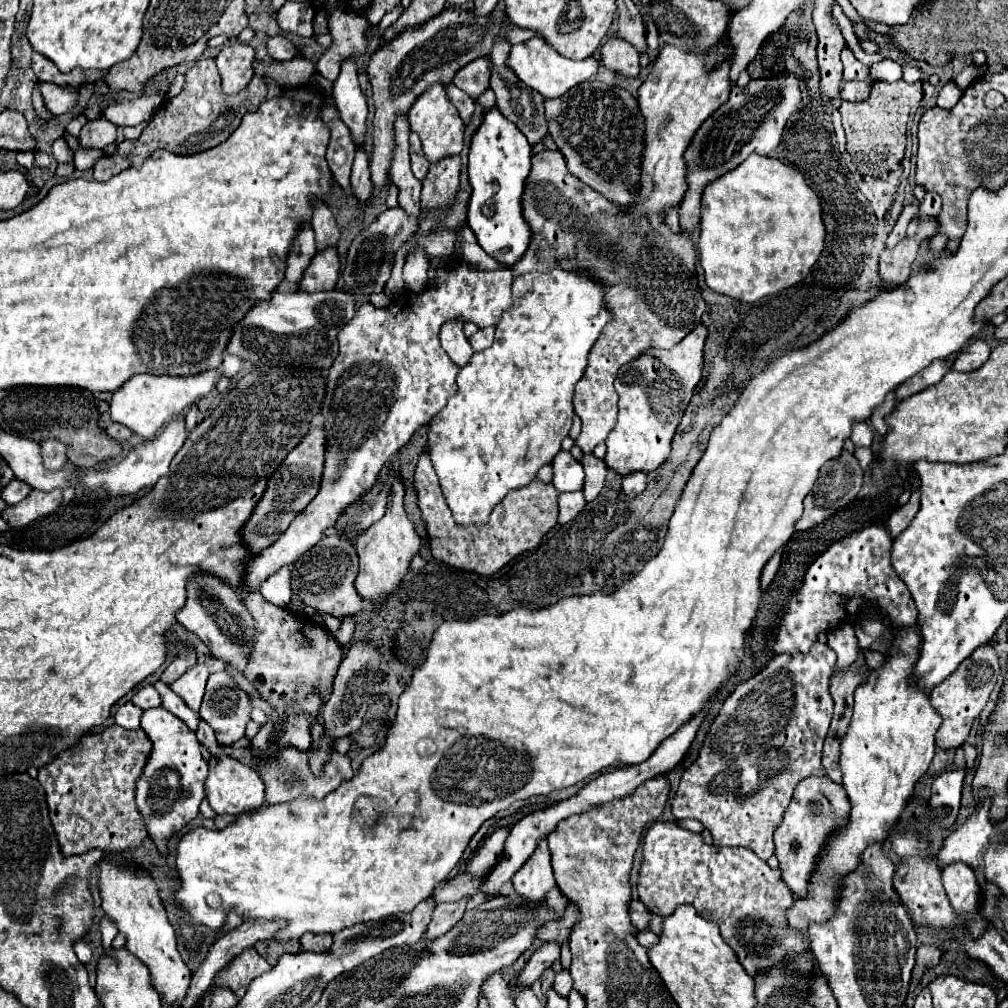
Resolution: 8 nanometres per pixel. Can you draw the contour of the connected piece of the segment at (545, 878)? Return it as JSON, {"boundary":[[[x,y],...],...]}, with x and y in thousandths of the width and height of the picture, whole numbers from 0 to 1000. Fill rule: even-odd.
{"boundary":[[[541,831],[535,833],[531,845],[509,869],[509,879],[523,893],[539,893],[541,887],[551,879],[547,849],[545,849]]]}

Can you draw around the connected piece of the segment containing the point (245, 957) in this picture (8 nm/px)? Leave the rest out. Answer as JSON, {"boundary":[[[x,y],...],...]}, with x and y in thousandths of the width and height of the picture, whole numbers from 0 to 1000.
{"boundary":[[[245,940],[237,948],[233,948],[219,964],[215,964],[213,974],[215,972],[219,972],[219,976],[223,974],[223,978],[231,980],[235,990],[239,990],[239,988],[243,988],[247,976],[255,968],[259,968],[259,966],[263,966],[267,962],[269,962],[267,954],[261,948],[257,948],[253,944],[253,940]]]}

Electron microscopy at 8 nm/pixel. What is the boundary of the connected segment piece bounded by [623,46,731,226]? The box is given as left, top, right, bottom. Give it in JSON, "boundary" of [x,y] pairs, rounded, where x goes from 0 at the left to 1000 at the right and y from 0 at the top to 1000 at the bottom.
{"boundary":[[[660,46],[654,54],[654,58],[648,62],[648,67],[644,71],[644,75],[640,77],[640,81],[634,85],[634,107],[636,113],[640,115],[640,125],[642,125],[642,133],[640,133],[640,155],[638,155],[638,175],[636,175],[636,187],[634,187],[634,194],[632,200],[618,210],[628,212],[632,218],[636,212],[644,214],[644,220],[648,224],[658,222],[658,208],[662,206],[670,206],[676,202],[678,192],[680,192],[680,161],[678,161],[678,151],[684,145],[684,139],[688,137],[688,131],[691,131],[691,127],[715,105],[719,103],[719,99],[723,97],[725,91],[725,83],[723,83],[723,65],[713,65],[711,69],[703,71],[699,69],[699,60],[701,60],[703,52],[697,56],[691,54],[680,54],[674,48],[668,46]]]}

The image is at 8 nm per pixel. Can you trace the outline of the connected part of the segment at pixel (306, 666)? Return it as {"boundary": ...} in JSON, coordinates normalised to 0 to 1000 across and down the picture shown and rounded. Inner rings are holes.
{"boundary":[[[257,587],[247,589],[243,601],[253,613],[253,643],[249,647],[243,673],[265,692],[265,696],[273,700],[287,702],[297,698],[305,687],[309,687],[311,679],[316,679],[318,690],[326,690],[330,673],[334,669],[338,657],[338,641],[324,633],[320,623],[314,623],[311,617],[297,613],[285,603],[275,603],[269,597],[261,595]]]}

